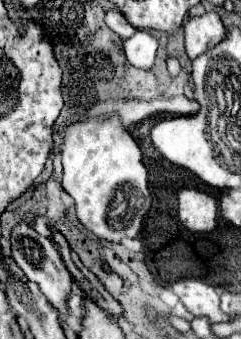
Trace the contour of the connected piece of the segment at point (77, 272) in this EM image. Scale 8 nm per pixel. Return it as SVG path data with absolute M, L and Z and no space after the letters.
M53 230L51 240L59 244L59 254L61 254L63 262L67 264L67 270L71 272L73 280L75 280L95 302L99 302L101 308L113 312L113 316L121 316L121 314L123 314L121 304L119 304L115 298L109 298L109 296L107 296L107 292L103 290L103 286L101 286L101 282L95 278L95 274L89 272L89 270L81 264L79 256L69 248L65 236L63 236L59 230Z

